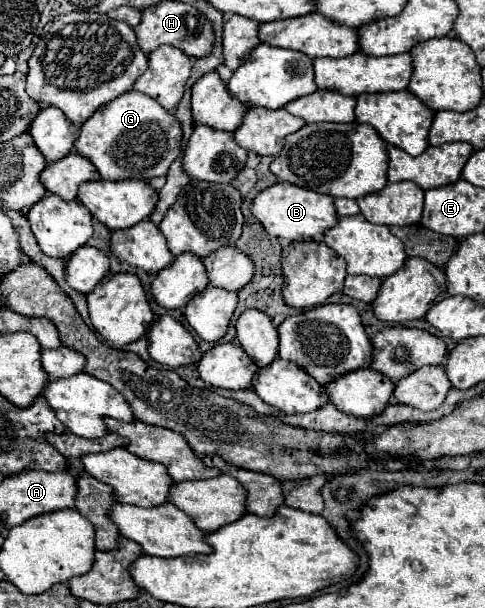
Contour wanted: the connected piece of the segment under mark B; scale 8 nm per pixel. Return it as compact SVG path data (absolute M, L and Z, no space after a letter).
M277 182L265 188L251 204L253 216L263 224L263 228L285 242L295 240L317 240L323 242L325 230L333 228L337 222L337 212L333 206L333 198L327 194L317 194L305 188L297 188L295 184Z

